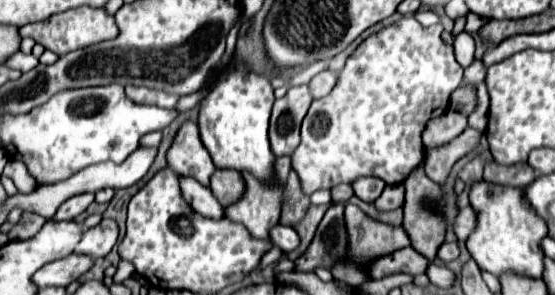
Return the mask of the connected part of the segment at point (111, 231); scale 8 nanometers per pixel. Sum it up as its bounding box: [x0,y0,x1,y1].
[74,218,118,258]

